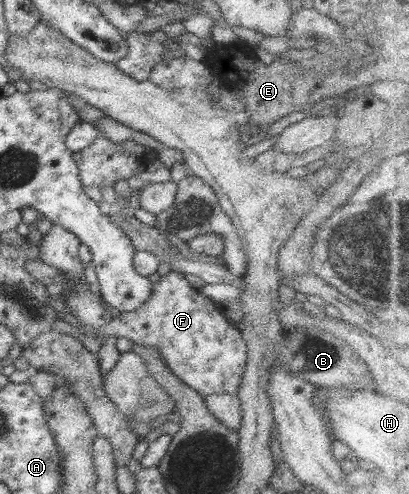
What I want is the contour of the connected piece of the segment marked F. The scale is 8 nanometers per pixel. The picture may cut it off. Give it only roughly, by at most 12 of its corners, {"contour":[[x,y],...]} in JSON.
{"contour":[[169,271],[98,335],[156,349],[202,397],[237,396],[240,329]]}

